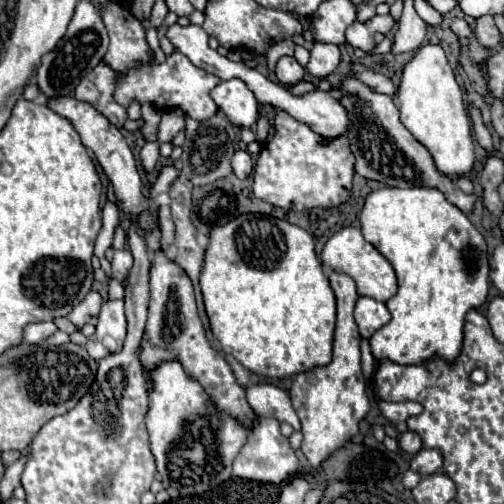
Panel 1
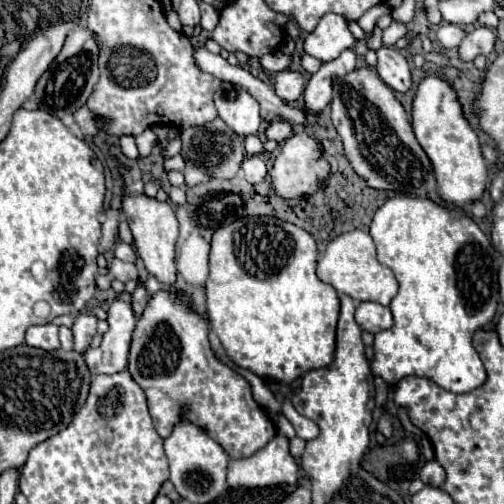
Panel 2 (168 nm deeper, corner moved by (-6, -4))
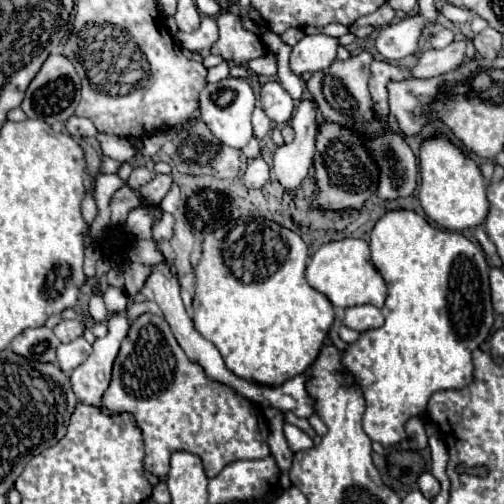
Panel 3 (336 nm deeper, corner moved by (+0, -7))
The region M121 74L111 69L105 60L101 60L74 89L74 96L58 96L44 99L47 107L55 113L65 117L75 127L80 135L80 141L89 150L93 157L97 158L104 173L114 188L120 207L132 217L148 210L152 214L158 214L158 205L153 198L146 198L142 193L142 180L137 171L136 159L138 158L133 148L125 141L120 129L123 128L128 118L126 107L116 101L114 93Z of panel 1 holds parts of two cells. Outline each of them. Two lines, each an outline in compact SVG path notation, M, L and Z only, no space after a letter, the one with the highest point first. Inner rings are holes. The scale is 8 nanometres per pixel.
M101 60L74 89L74 97L91 103L119 129L123 128L123 123L128 118L127 108L119 104L114 96L121 77L121 74L111 69L105 60Z
M58 96L44 99L47 107L55 113L65 117L75 127L77 133L80 135L80 141L89 150L93 157L97 158L104 173L109 177L109 181L114 188L117 200L119 200L120 207L125 212L128 212L132 217L148 210L152 214L158 214L158 205L153 198L146 198L142 193L142 180L137 171L136 159L138 158L133 148L131 148L125 141L120 129L111 123L103 113L97 111L88 101L81 101L74 96Z

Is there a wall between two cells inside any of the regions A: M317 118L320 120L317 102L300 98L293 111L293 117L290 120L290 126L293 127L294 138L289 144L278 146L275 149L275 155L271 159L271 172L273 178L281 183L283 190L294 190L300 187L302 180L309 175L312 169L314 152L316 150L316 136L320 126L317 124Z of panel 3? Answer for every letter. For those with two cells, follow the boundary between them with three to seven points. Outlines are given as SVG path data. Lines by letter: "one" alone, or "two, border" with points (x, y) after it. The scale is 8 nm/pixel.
A: one

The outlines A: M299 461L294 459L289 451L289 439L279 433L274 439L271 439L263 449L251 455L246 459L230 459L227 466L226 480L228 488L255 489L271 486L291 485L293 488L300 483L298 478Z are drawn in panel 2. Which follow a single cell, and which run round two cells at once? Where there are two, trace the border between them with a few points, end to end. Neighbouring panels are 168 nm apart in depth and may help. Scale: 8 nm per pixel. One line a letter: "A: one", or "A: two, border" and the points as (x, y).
A: one

